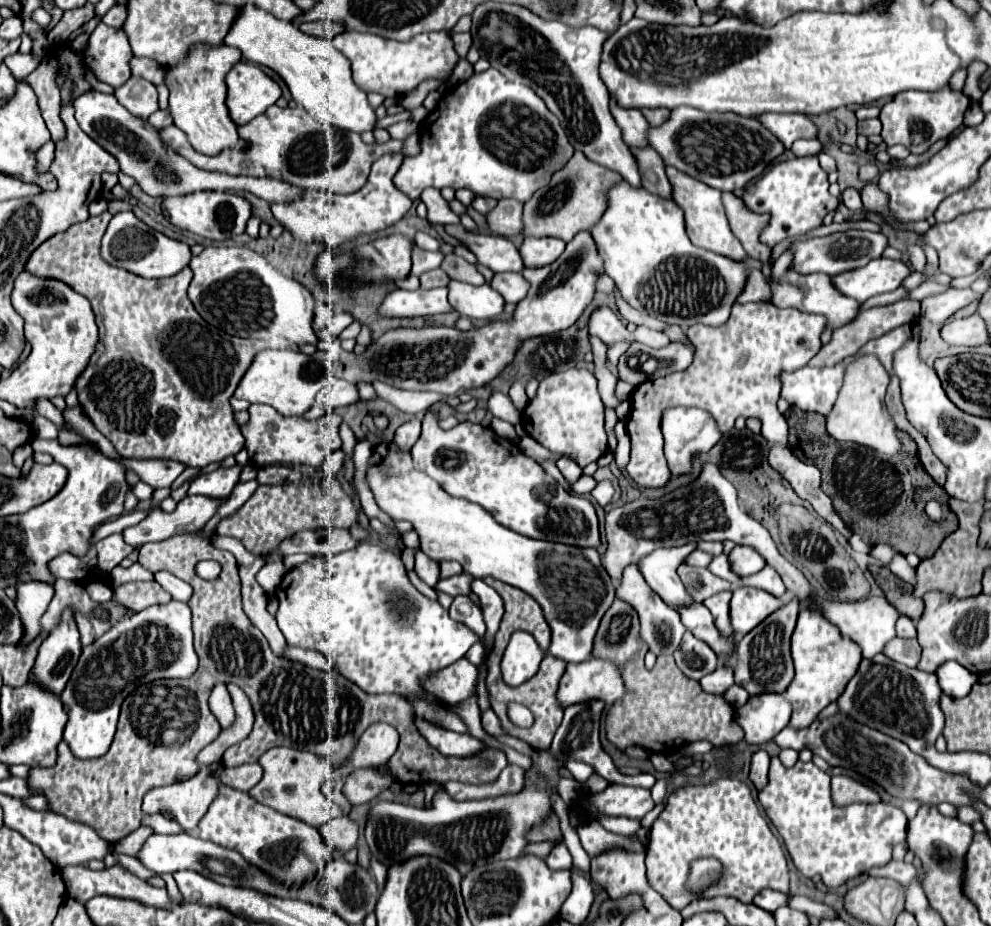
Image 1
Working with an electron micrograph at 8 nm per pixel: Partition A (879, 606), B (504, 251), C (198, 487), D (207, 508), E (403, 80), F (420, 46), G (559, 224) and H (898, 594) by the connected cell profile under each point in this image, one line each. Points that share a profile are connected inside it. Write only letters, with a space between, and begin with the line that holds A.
A
B
C
D
E F
G
H

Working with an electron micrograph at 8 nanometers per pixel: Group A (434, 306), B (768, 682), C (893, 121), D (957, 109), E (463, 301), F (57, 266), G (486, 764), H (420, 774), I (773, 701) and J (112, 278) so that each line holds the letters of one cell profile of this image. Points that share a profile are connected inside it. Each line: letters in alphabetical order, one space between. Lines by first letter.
A
B
C D
E
F J
G H
I

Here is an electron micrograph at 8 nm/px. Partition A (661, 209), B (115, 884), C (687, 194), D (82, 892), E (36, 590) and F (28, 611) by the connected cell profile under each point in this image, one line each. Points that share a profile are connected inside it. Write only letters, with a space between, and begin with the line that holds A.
A
B D
C
E F

